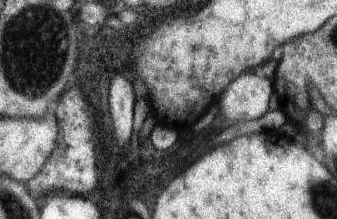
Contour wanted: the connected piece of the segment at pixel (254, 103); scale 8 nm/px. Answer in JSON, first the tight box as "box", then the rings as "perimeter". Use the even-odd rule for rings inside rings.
{"box":[218,73,273,121],"perimeter":[[[241,73],[226,86],[218,99],[220,111],[229,120],[252,121],[269,110],[273,80],[259,73]]]}

